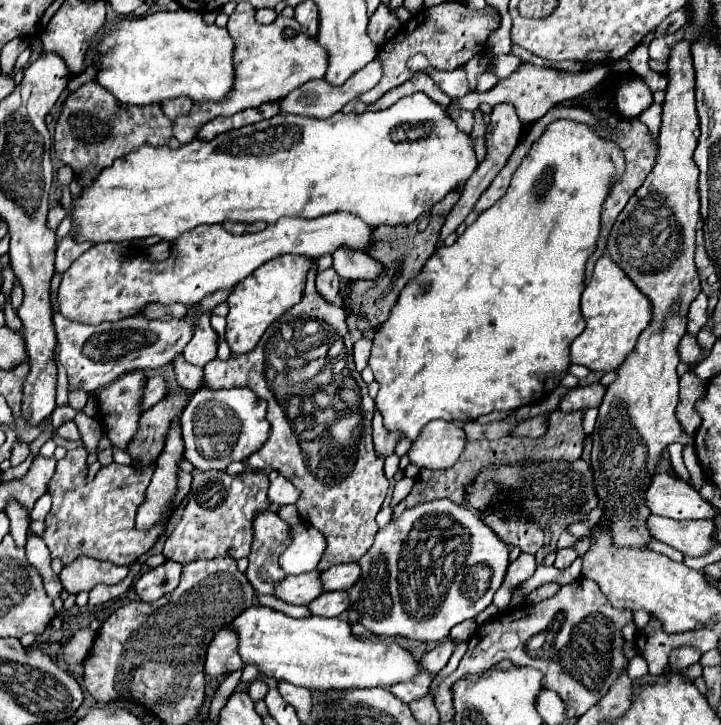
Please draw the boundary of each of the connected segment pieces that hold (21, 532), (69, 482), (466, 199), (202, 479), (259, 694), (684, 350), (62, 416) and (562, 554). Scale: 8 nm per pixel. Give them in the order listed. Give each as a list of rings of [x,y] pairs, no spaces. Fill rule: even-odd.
[[[9,501],[5,513],[11,519],[11,537],[15,539],[17,545],[23,547],[25,541],[27,541],[27,533],[29,533],[29,521],[31,521],[29,511],[25,511],[23,507],[19,507],[17,501]]]
[[[83,447],[71,449],[57,463],[57,471],[47,485],[47,493],[51,495],[53,505],[45,519],[45,533],[41,537],[49,547],[51,559],[57,557],[63,561],[63,565],[67,565],[67,563],[73,563],[79,555],[89,555],[101,561],[111,561],[115,565],[131,565],[133,561],[137,561],[139,555],[147,553],[157,543],[157,539],[165,533],[165,525],[167,525],[167,519],[165,519],[165,523],[159,523],[157,527],[151,527],[149,531],[135,529],[135,513],[137,513],[137,507],[141,505],[141,499],[145,499],[145,487],[149,487],[153,465],[147,465],[143,469],[133,469],[133,467],[115,463],[109,467],[101,467],[99,473],[93,477],[93,481],[87,481],[87,471],[89,471],[87,451]]]
[[[495,105],[493,107],[493,113],[491,113],[491,117],[489,117],[489,127],[487,127],[487,155],[485,155],[485,159],[479,163],[479,167],[477,167],[477,171],[467,179],[467,185],[465,185],[465,191],[461,193],[461,199],[459,199],[459,203],[453,207],[453,211],[449,213],[449,217],[447,217],[447,221],[445,221],[445,225],[443,225],[443,231],[441,231],[441,241],[449,235],[449,233],[453,233],[463,221],[465,221],[465,217],[473,211],[473,207],[475,207],[475,203],[477,203],[477,199],[481,197],[481,193],[489,187],[489,183],[497,177],[497,173],[503,169],[503,165],[507,163],[507,159],[509,159],[509,155],[513,153],[513,149],[515,149],[515,145],[519,143],[519,139],[521,139],[521,121],[519,121],[519,117],[517,117],[517,113],[515,113],[515,109],[511,107],[511,105]]]
[[[193,469],[193,483],[187,495],[183,517],[171,531],[163,547],[165,559],[189,563],[193,559],[213,559],[229,555],[239,561],[249,555],[253,541],[253,519],[257,517],[257,513],[267,511],[271,505],[267,497],[269,475],[267,471],[247,471],[243,489],[235,489],[233,481],[235,477],[227,471]]]
[[[256,679],[248,686],[248,694],[254,701],[263,700],[267,691],[268,686],[261,679]]]
[[[687,333],[687,335],[681,339],[679,347],[681,347],[679,353],[681,353],[681,361],[683,361],[683,363],[687,363],[689,367],[701,363],[703,351],[701,351],[701,347],[699,347],[699,343],[697,343],[697,339],[695,339],[693,335]]]
[[[65,405],[65,407],[57,407],[55,411],[50,416],[52,419],[53,431],[56,431],[61,425],[63,425],[66,421],[71,421],[76,416],[77,411],[75,409],[71,409],[69,405]]]
[[[571,547],[561,549],[561,551],[557,551],[557,561],[555,561],[555,567],[557,567],[557,569],[567,569],[567,567],[569,567],[575,559],[577,559],[577,553],[575,553]]]

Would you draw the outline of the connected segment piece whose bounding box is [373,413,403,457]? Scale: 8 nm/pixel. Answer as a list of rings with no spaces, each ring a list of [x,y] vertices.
[[[375,413],[375,417],[373,417],[373,443],[375,443],[377,455],[389,457],[401,437],[403,437],[401,433],[389,433],[389,431],[383,427],[381,413]]]

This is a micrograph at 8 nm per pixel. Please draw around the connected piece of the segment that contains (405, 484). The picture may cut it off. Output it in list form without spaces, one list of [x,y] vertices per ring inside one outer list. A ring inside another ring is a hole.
[[[403,477],[401,481],[397,481],[397,485],[395,485],[395,491],[393,491],[393,499],[391,499],[391,507],[395,507],[397,503],[401,503],[407,495],[409,495],[409,491],[411,491],[411,487],[413,487],[413,479],[409,479],[409,477]]]

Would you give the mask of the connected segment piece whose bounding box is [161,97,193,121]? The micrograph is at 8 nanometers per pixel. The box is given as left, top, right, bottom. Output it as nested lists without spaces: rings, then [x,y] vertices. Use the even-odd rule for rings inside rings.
[[[183,97],[183,99],[169,99],[169,103],[161,103],[165,115],[167,115],[171,121],[173,121],[175,117],[179,117],[179,115],[189,113],[191,105],[193,105],[193,101],[191,101],[191,99],[185,99],[185,97]]]

